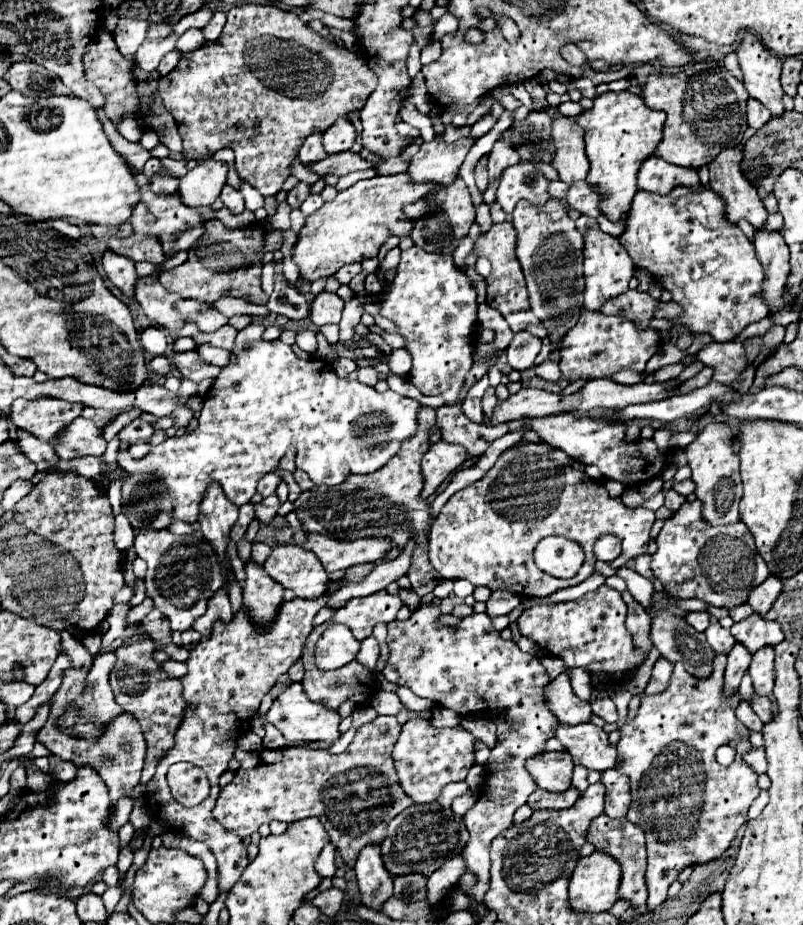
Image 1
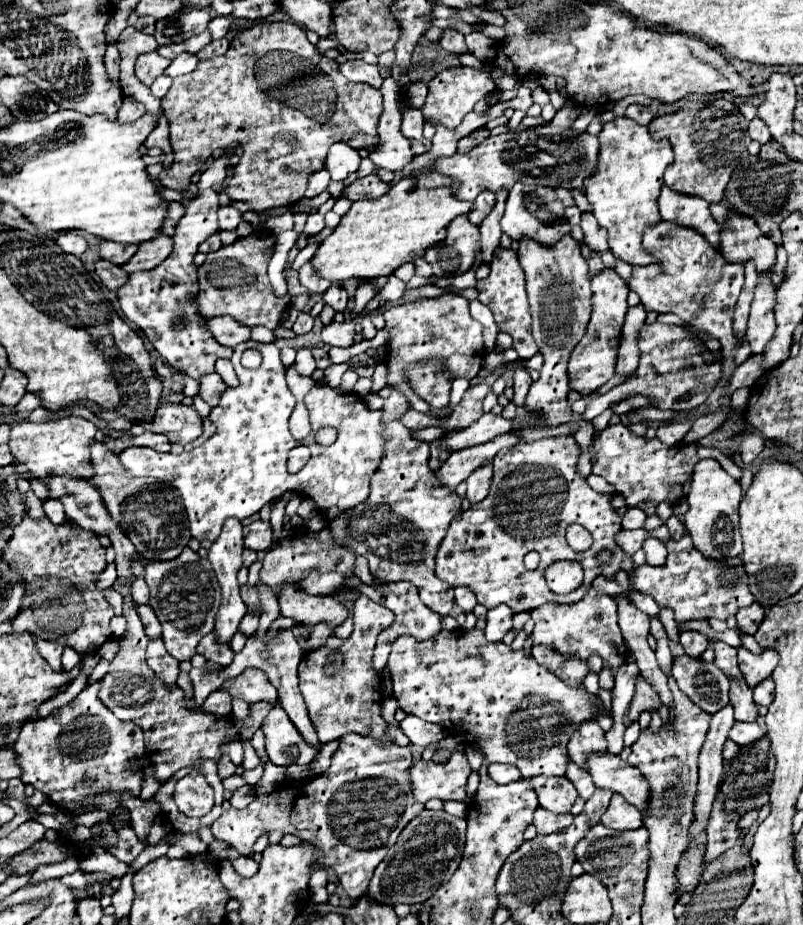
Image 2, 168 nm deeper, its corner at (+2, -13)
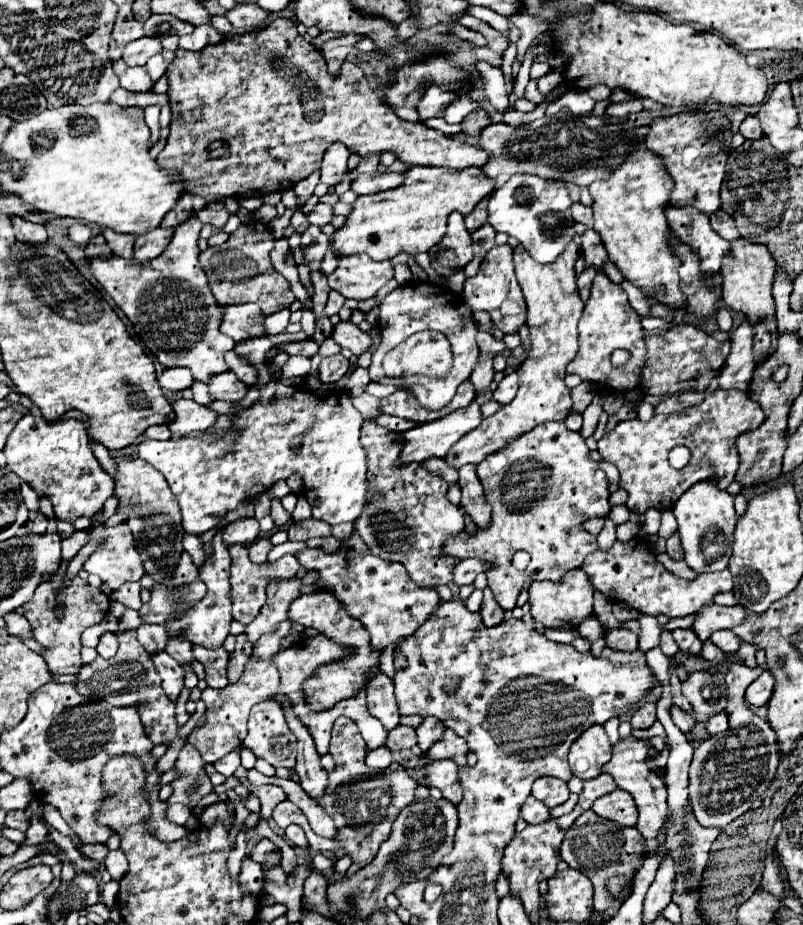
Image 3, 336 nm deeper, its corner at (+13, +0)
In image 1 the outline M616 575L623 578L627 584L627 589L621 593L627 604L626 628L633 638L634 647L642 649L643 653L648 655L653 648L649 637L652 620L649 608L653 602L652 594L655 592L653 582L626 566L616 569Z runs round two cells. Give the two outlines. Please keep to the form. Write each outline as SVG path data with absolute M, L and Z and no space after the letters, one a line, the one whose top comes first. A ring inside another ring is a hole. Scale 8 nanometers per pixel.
M626 566L616 569L616 575L626 581L628 592L632 594L636 601L642 603L647 609L651 607L653 602L652 594L655 592L652 585L653 582L638 574L636 570Z
M626 589L621 593L624 602L627 604L627 619L625 622L628 632L633 638L634 647L642 649L648 655L653 648L649 633L652 620L652 612L633 598L632 594Z

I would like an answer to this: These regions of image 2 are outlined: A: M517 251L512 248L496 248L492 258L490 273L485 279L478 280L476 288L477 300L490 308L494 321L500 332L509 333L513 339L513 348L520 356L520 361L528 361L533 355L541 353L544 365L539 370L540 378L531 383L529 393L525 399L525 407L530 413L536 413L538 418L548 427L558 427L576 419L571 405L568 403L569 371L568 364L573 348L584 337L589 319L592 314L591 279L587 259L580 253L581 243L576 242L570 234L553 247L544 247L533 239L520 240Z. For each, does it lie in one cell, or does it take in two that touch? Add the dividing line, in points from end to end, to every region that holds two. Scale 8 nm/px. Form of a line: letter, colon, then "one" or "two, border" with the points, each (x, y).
A: two, border (517, 251), (518, 262), (524, 274), (524, 288), (532, 320), (531, 335), (539, 351)

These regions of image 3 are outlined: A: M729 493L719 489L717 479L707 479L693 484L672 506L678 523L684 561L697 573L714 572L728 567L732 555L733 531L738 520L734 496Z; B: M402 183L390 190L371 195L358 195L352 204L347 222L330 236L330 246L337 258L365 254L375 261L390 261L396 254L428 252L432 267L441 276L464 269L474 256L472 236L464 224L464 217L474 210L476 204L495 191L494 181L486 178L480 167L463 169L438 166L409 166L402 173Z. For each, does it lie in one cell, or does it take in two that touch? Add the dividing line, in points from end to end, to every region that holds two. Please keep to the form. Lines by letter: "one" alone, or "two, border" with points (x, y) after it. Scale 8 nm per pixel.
A: one
B: two, border (464, 216), (459, 211), (454, 210), (447, 217), (444, 233), (428, 253)

